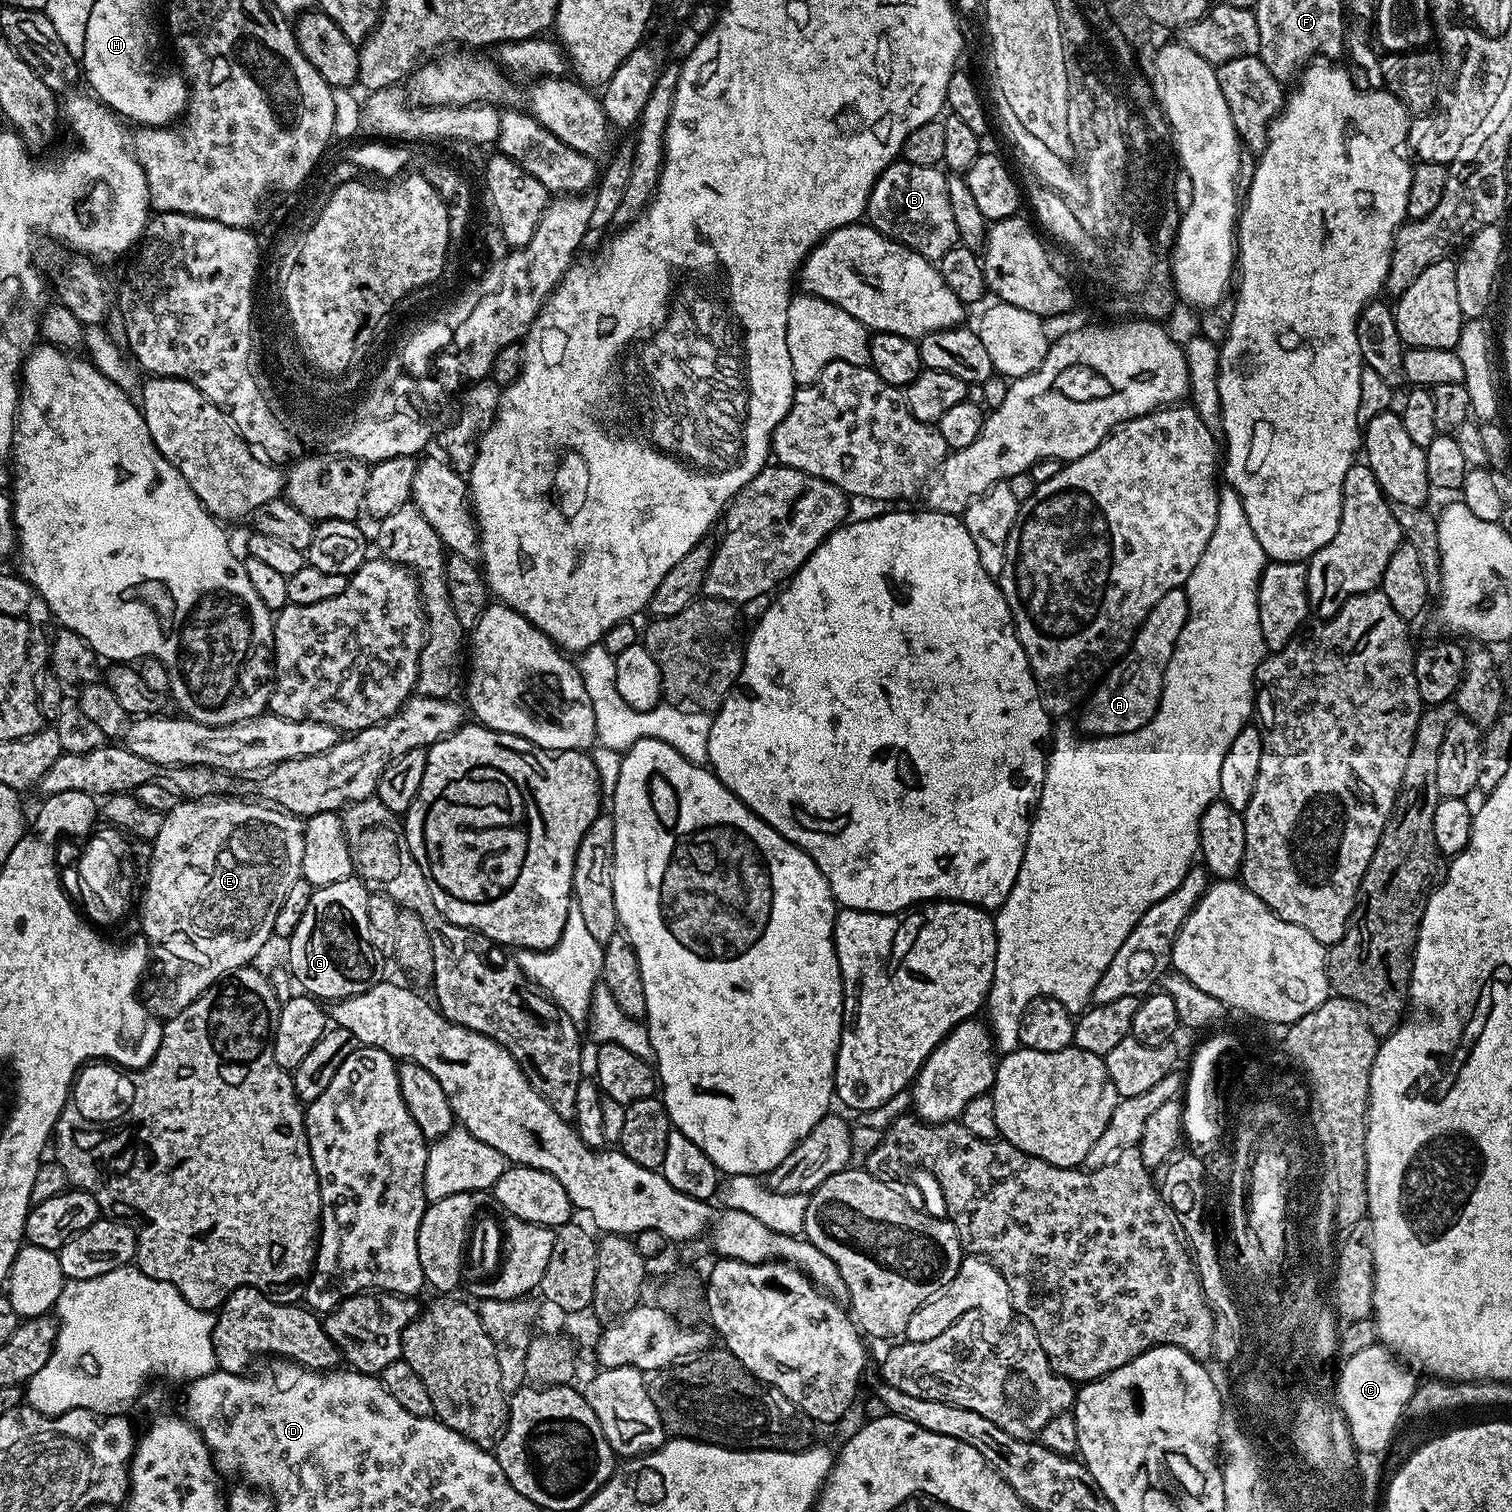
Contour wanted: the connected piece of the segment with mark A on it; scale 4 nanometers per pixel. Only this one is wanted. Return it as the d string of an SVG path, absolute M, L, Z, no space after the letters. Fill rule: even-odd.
M1175 588L1162 594L1154 610L1146 614L1128 652L1104 673L1102 679L1083 701L1079 709L1080 724L1078 720L1081 733L1092 738L1125 736L1128 732L1137 732L1152 721L1162 698L1164 671L1174 654L1178 634L1182 634L1182 626L1186 626L1187 617L1188 594L1184 588Z

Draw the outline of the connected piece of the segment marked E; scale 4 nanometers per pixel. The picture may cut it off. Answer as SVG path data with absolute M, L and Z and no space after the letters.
M240 798L185 799L178 802L164 813L162 830L158 830L156 839L151 841L152 861L148 864L148 877L144 880L144 897L140 900L140 928L144 931L141 933L143 939L148 941L151 955L155 959L157 956L164 963L164 972L169 976L169 980L164 984L164 992L168 996L156 994L148 1000L151 1009L161 1017L176 1015L186 1006L190 1006L190 1002L197 1000L216 981L224 979L238 968L251 965L255 961L252 959L267 946L268 939L273 939L274 918L278 918L278 906L282 906L282 898L286 898L290 886L294 886L294 882L301 879L305 821L299 816L264 802L251 804L248 800L236 799Z

